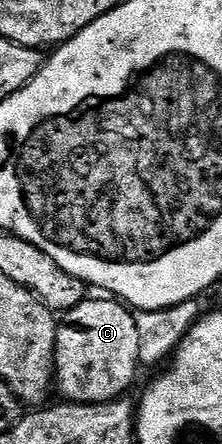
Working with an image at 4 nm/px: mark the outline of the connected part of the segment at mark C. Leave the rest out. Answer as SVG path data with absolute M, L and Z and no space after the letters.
M88 298L82 300L73 310L69 310L62 317L59 329L57 330L57 342L55 343L55 379L54 383L57 385L57 392L60 392L64 401L72 404L104 404L110 400L117 400L128 395L127 392L131 388L131 383L135 380L135 371L141 368L141 363L138 358L138 334L137 326L135 325L135 317L132 309L128 305L120 302L115 298L103 298L107 300L94 300Z

